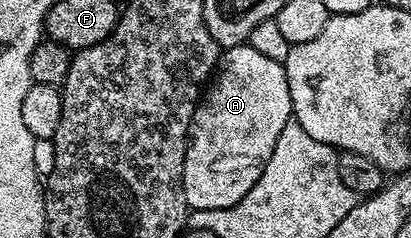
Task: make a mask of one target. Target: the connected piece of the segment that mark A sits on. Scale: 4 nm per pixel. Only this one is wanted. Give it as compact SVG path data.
M246 43L223 49L217 72L191 116L191 132L183 164L183 194L188 210L224 209L241 203L241 199L249 195L253 183L261 179L261 171L265 171L265 163L269 163L269 155L273 155L273 147L277 147L277 138L292 117L289 83L282 61L268 59Z

